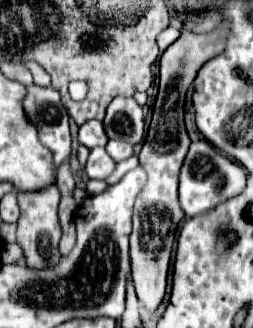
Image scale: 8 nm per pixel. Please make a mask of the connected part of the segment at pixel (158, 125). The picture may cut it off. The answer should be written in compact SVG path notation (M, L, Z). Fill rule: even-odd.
M223 21L217 29L209 33L193 33L183 31L181 37L169 45L169 49L161 55L161 75L159 75L159 93L153 107L153 119L149 125L149 133L145 145L139 153L139 161L147 171L149 179L143 191L135 201L133 211L133 231L131 231L131 269L133 283L139 297L139 303L147 311L157 311L163 303L167 291L167 273L169 273L169 255L175 241L175 229L183 219L183 211L177 201L177 181L179 169L189 149L189 135L183 123L183 105L187 89L193 85L197 71L213 57L221 55L229 35L229 21Z

